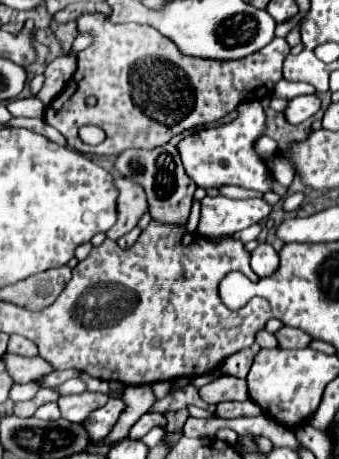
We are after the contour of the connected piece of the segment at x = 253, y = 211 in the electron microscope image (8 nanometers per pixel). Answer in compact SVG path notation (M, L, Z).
M224 195L208 197L201 201L197 234L206 238L220 237L246 229L270 215L270 205L260 197L230 199Z

